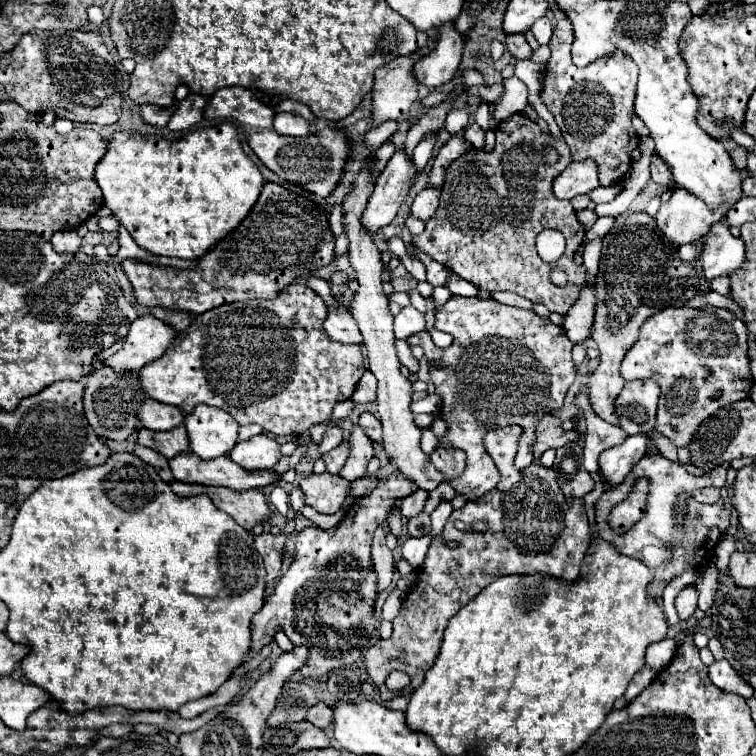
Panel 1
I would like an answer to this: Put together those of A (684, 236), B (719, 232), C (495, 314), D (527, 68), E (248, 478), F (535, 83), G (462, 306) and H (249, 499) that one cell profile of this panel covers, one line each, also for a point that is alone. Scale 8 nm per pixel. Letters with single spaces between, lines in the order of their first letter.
A
B
C G
D F
E
H

